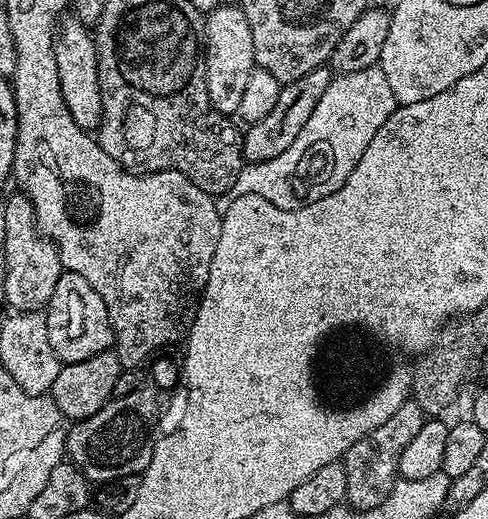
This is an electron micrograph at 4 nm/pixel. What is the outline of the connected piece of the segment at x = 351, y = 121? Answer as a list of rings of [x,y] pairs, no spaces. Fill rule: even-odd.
[[[371,65],[366,71],[333,76],[330,87],[318,99],[318,107],[306,119],[306,127],[298,131],[298,139],[274,159],[257,165],[245,164],[232,184],[231,196],[258,195],[279,209],[301,209],[338,191],[350,171],[354,171],[358,159],[362,159],[362,151],[370,147],[370,139],[378,135],[378,127],[397,108],[394,91],[390,91],[390,83],[386,83],[386,75],[382,75],[379,67]]]

